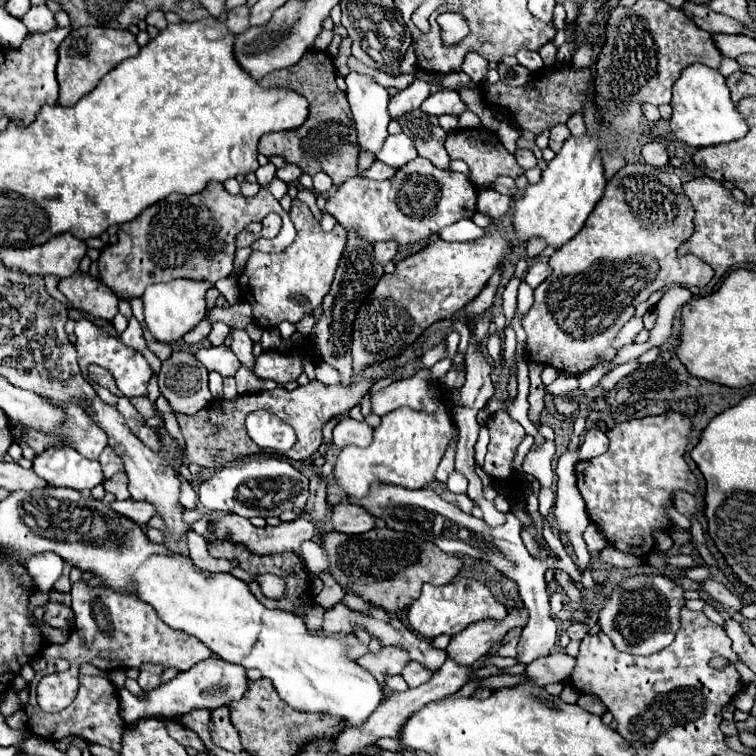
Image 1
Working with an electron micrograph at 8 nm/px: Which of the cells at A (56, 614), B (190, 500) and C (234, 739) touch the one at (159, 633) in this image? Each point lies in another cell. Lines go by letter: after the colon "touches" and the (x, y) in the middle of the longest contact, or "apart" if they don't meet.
A: touches (73, 618)
B: apart
C: apart

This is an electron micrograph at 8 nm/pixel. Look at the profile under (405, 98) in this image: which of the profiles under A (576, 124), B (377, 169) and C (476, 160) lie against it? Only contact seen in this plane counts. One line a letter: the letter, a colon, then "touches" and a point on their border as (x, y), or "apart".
A: apart
B: apart
C: apart

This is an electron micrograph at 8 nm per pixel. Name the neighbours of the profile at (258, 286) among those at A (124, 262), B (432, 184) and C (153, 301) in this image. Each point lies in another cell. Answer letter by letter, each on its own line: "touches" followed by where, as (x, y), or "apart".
A: touches (290, 244)
B: touches (342, 226)
C: apart

